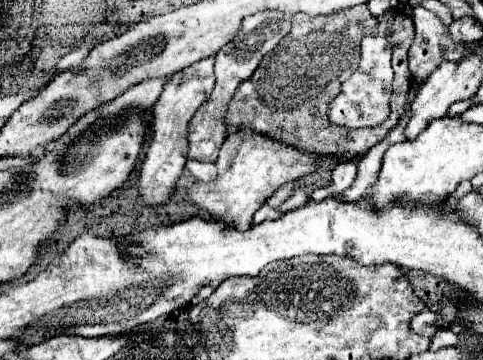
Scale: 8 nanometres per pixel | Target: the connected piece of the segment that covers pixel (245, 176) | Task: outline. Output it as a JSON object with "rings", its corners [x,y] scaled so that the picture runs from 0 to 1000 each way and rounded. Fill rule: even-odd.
{"rings":[[[511,356],[487,361],[470,378],[453,417],[449,500],[437,511],[408,506],[400,511],[400,522],[391,522],[387,539],[404,572],[429,583],[445,611],[466,611],[470,622],[507,639],[520,628],[524,589],[532,589],[540,567],[565,544],[565,533],[652,478],[660,439],[660,428],[644,428],[611,406],[573,394],[553,372],[532,372],[528,361]]]}

